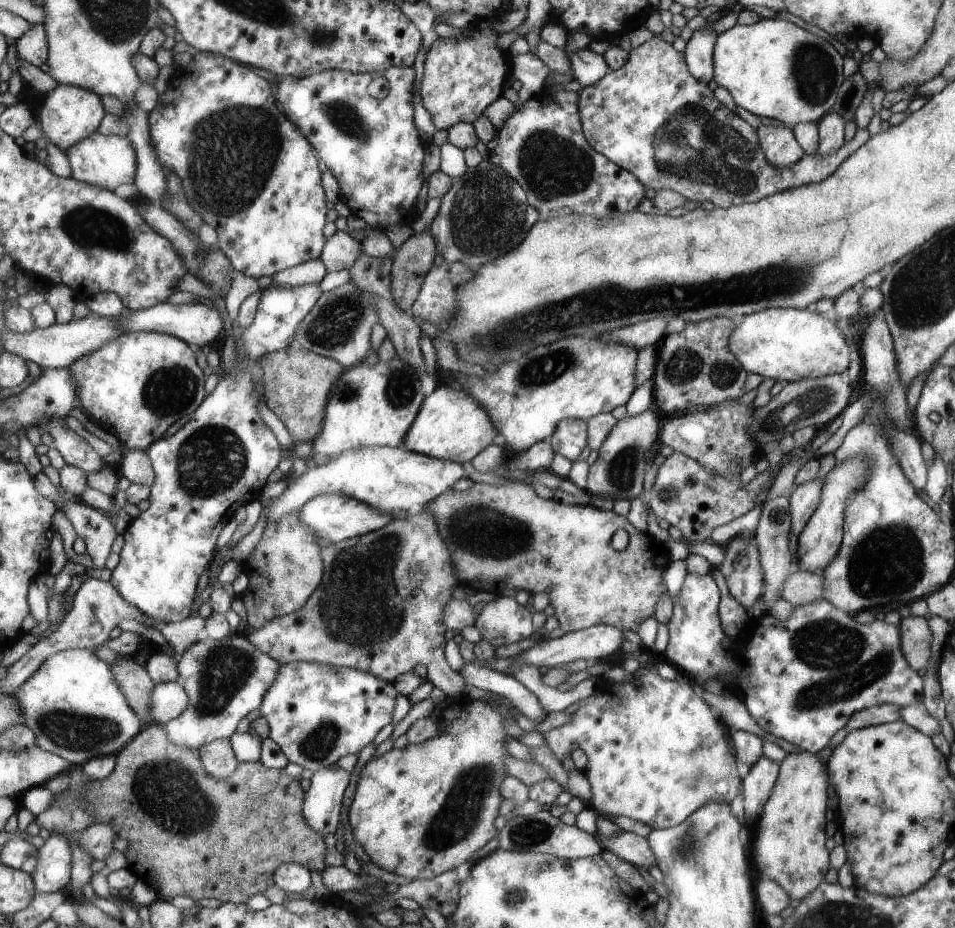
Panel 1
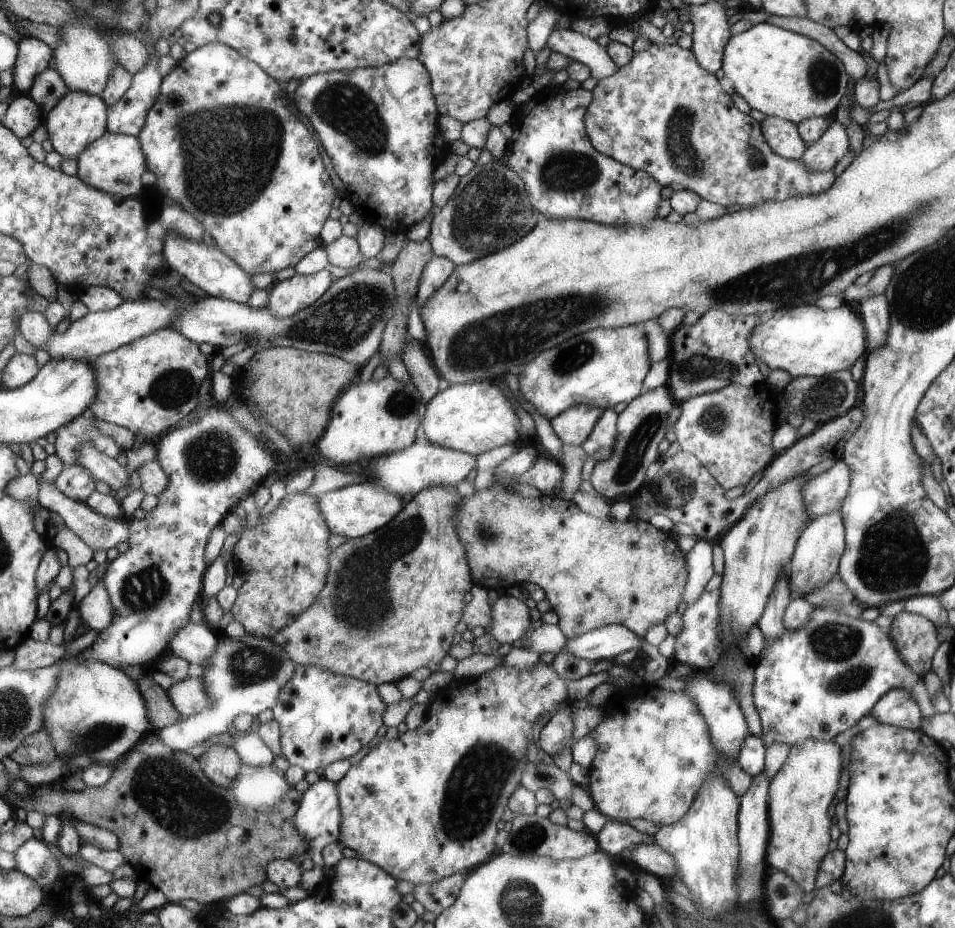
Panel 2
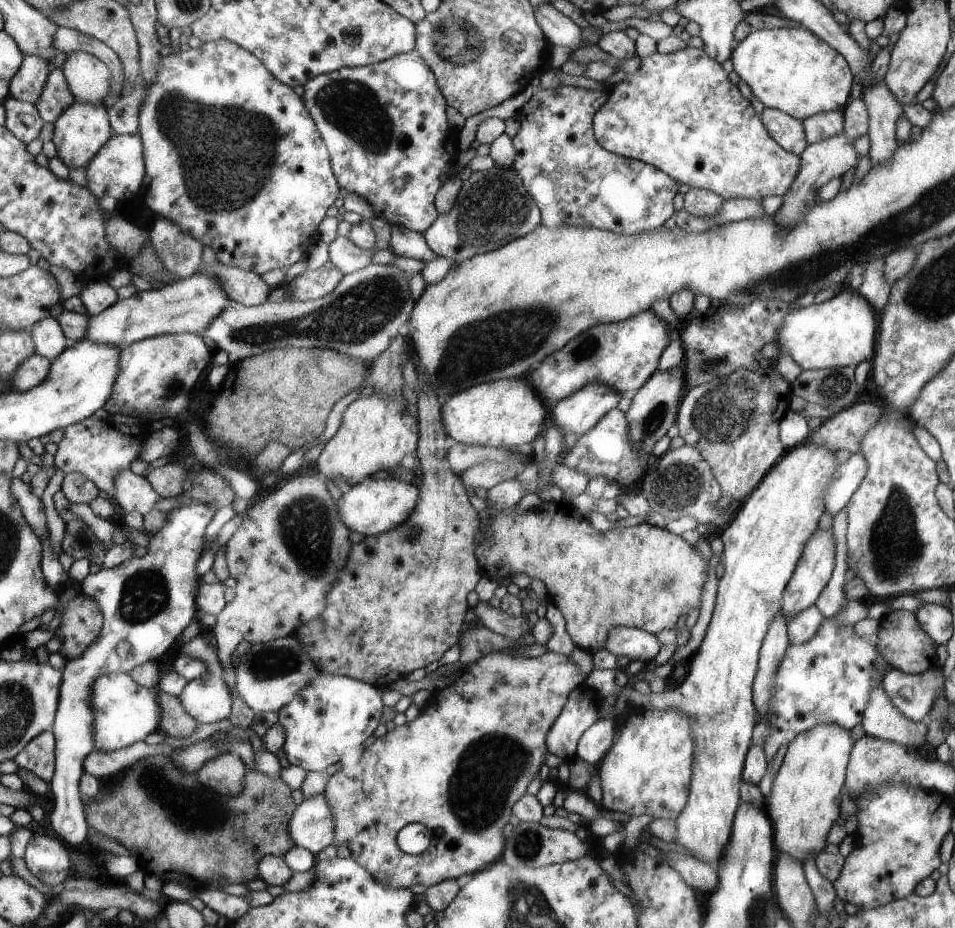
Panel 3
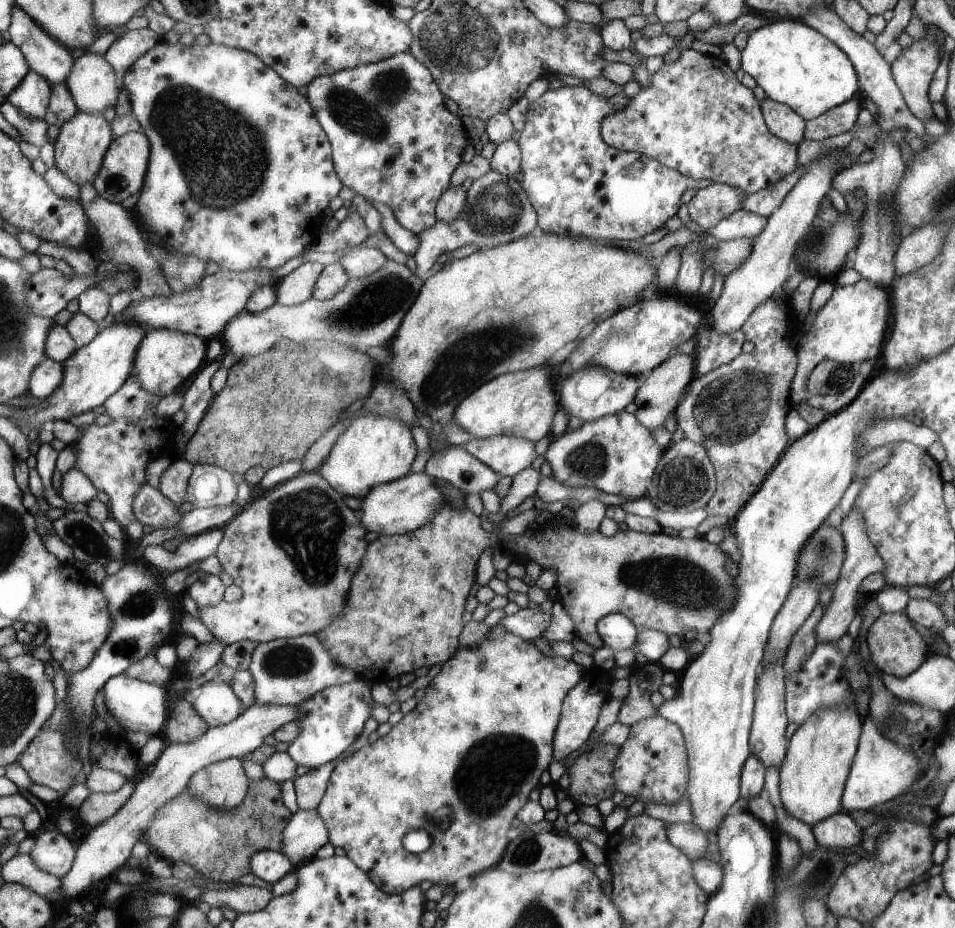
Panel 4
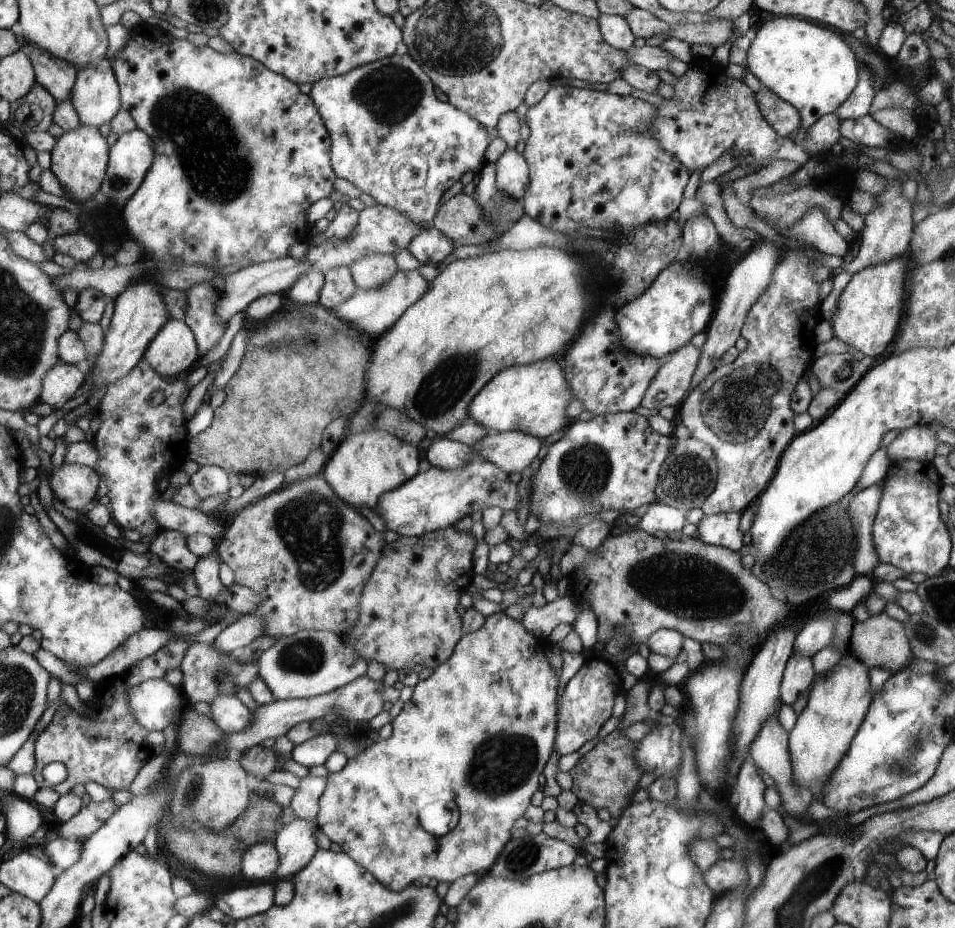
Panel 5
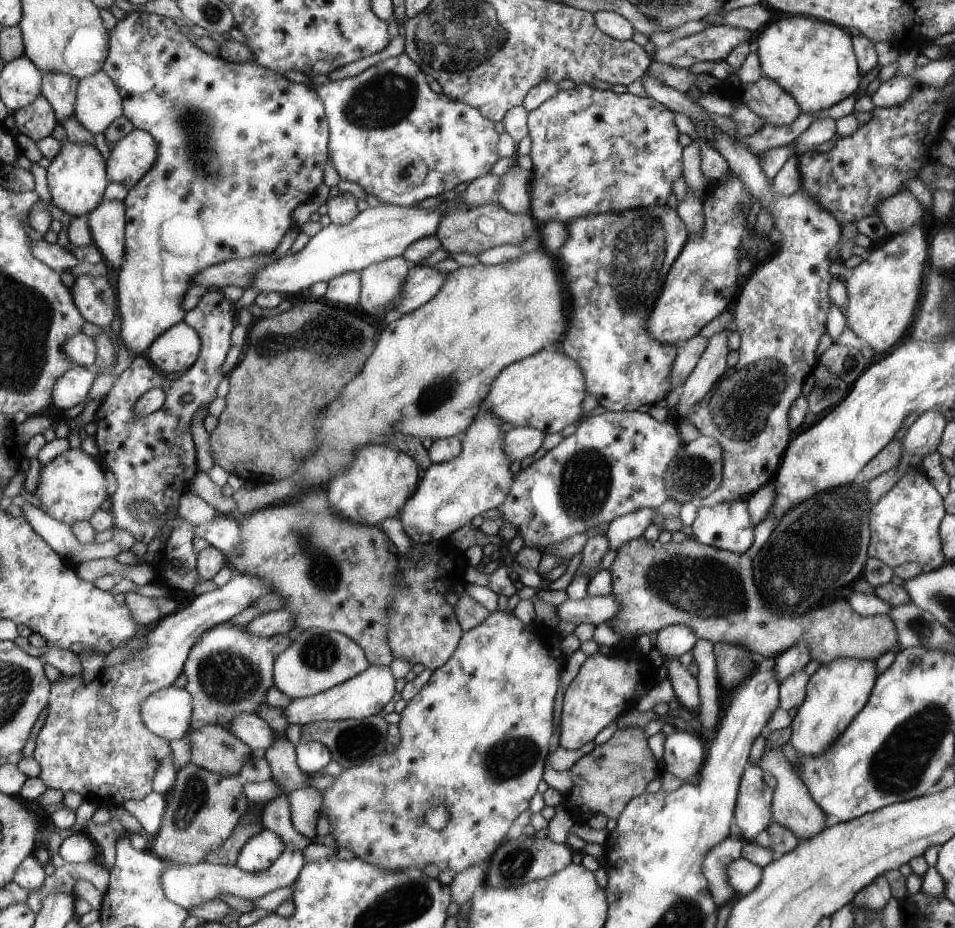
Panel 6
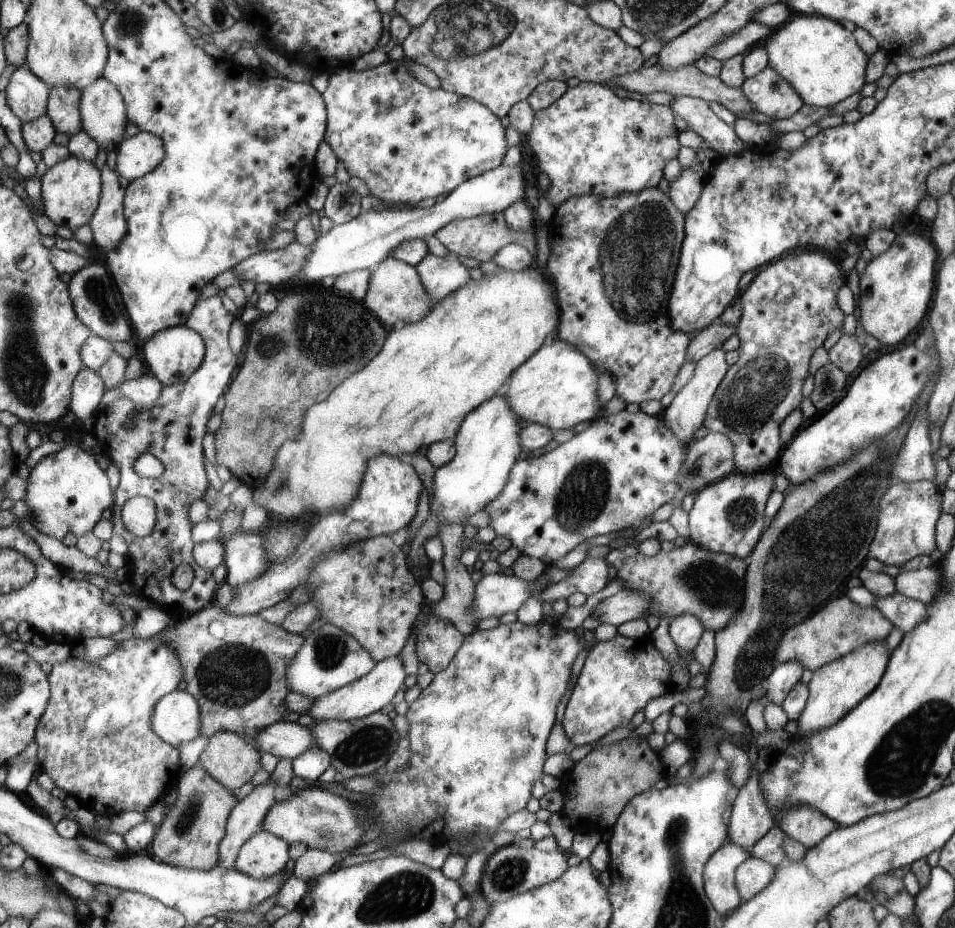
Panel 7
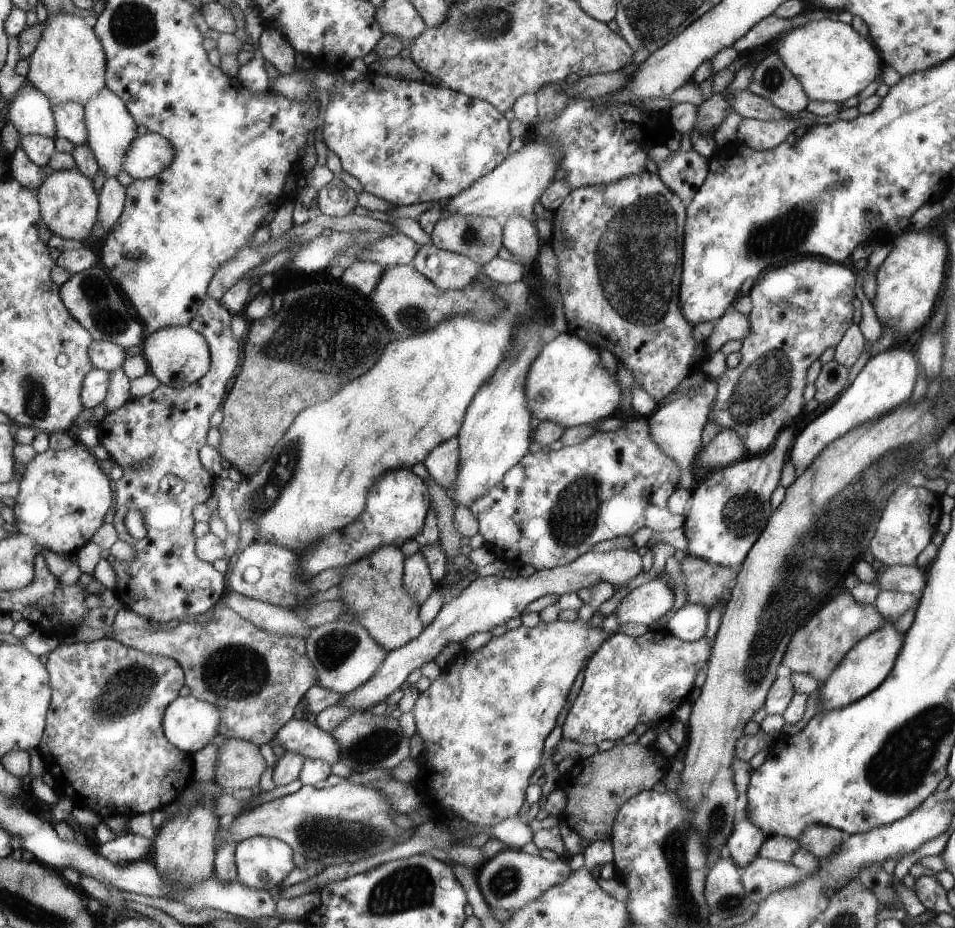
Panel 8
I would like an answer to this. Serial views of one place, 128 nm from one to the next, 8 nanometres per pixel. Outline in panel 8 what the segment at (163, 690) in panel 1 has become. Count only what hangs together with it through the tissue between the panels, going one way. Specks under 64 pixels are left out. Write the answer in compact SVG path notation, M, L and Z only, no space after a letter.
M303 718L289 720L275 736L272 737L273 742L282 746L285 751L302 754L305 758L321 759L330 766L341 760L340 746L336 738Z

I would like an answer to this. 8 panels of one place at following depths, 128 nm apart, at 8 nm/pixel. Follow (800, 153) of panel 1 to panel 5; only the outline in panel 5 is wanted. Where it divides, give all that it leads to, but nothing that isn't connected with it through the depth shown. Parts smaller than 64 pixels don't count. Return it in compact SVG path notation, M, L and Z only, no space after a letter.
M760 87L754 96L760 113L778 135L787 137L799 126L799 114L792 103L781 100L765 87Z

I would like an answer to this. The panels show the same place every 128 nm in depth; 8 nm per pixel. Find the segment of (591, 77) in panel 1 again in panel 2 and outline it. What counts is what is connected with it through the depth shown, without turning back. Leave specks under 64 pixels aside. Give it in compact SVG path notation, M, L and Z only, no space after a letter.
M551 29L546 46L553 53L561 53L571 61L577 61L589 68L590 76L602 79L611 76L619 68L609 58L604 47L586 35L567 29Z

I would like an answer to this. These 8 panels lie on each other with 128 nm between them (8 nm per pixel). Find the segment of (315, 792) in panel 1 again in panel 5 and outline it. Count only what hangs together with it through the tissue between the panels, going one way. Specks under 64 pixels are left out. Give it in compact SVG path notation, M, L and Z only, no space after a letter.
M297 817L280 828L275 836L276 853L280 862L272 881L289 879L311 860L318 849L315 838L317 829L317 824Z

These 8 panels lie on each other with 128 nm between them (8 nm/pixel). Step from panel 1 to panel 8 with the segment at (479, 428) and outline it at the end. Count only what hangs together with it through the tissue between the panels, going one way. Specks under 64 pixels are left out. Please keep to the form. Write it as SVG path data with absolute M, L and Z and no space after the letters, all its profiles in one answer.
M569 330L559 333L553 340L544 344L529 367L524 391L533 418L560 424L565 429L611 417L621 402L615 373L601 364L599 354L588 342Z

